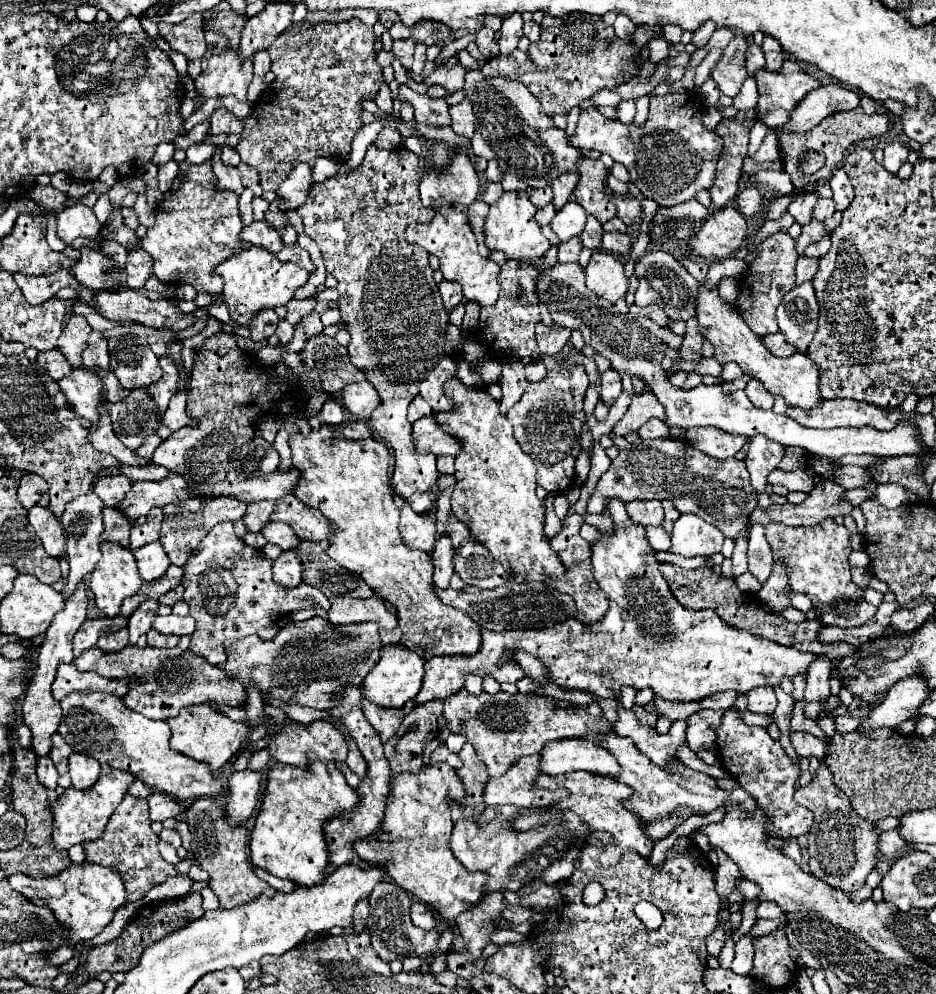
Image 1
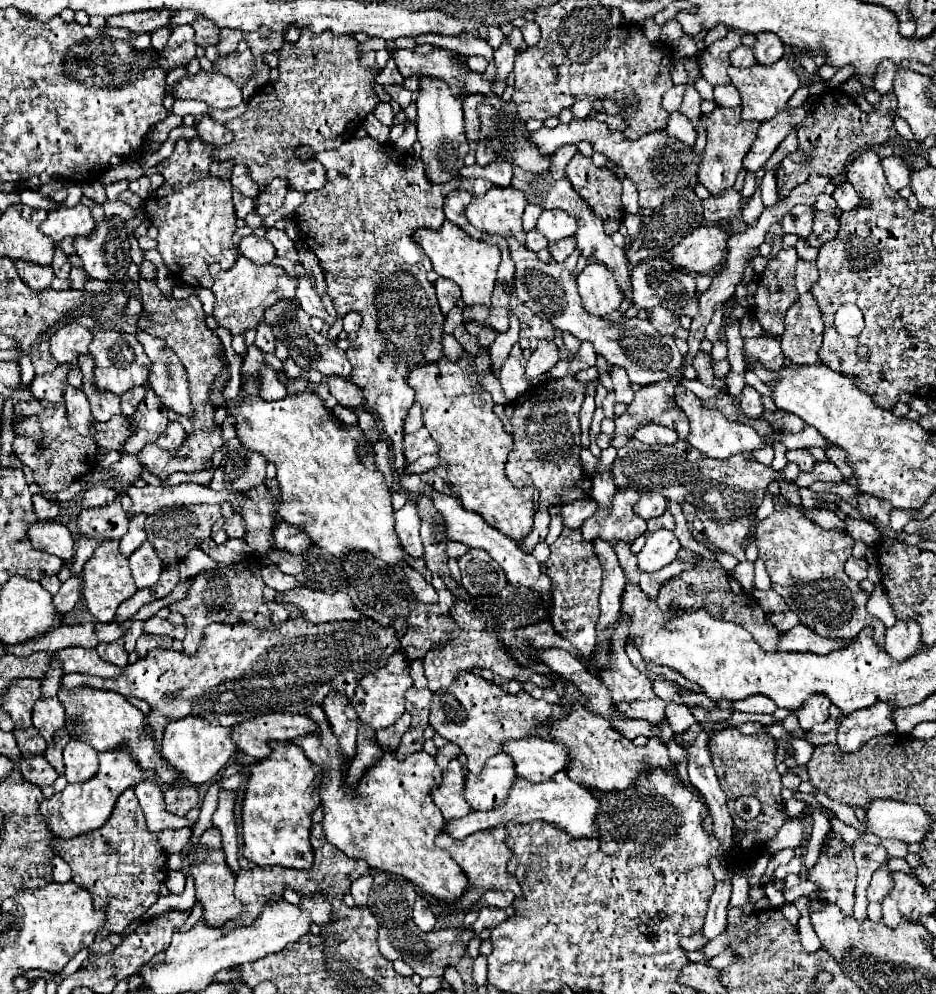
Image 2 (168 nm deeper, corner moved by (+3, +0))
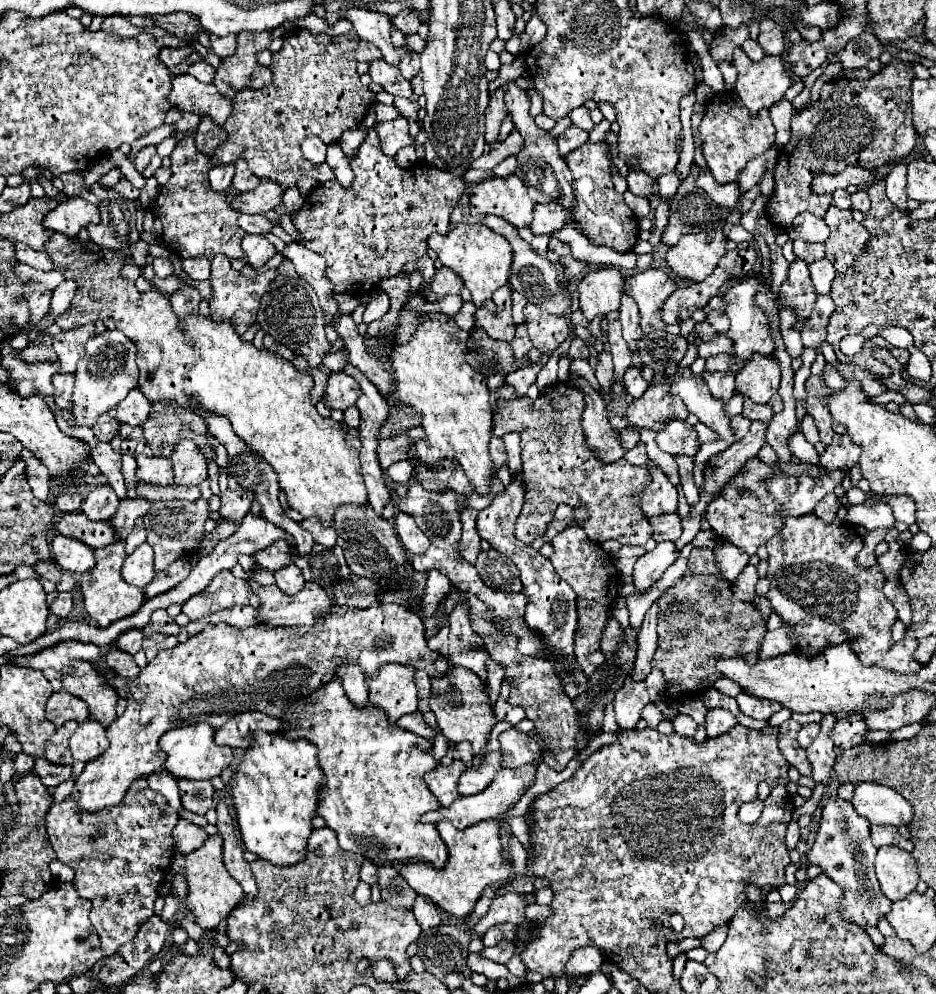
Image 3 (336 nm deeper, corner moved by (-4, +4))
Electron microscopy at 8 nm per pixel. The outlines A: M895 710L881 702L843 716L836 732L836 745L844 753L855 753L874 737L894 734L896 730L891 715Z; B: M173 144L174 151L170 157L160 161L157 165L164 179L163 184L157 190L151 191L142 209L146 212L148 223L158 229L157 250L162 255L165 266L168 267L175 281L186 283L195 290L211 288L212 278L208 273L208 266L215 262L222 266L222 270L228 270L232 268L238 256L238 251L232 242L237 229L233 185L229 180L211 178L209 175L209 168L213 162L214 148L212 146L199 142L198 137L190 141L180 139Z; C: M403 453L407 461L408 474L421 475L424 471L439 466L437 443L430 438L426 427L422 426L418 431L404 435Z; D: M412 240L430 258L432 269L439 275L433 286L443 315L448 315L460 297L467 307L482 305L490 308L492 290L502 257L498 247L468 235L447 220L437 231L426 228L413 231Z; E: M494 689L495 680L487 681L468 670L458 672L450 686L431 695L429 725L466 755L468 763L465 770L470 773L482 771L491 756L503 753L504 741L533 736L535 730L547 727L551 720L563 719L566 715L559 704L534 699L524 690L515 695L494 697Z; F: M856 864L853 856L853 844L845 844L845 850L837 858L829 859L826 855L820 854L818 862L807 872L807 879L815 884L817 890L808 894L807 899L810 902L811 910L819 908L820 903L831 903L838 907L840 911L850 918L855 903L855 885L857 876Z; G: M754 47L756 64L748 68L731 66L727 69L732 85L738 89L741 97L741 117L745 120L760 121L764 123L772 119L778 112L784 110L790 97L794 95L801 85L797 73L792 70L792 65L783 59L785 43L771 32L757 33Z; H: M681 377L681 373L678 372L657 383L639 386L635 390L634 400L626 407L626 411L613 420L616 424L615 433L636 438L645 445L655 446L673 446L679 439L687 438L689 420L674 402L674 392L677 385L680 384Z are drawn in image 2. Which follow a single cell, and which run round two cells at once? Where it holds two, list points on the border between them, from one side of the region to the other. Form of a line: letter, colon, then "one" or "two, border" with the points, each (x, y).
A: one
B: one
C: two, border (436, 453), (424, 454), (407, 464)
D: two, border (439, 277), (445, 276), (449, 278), (458, 287), (461, 296)
E: one
F: one
G: two, border (782, 58), (770, 64), (757, 63)
H: two, border (633, 437), (645, 424), (656, 422), (672, 427), (677, 432), (679, 438)

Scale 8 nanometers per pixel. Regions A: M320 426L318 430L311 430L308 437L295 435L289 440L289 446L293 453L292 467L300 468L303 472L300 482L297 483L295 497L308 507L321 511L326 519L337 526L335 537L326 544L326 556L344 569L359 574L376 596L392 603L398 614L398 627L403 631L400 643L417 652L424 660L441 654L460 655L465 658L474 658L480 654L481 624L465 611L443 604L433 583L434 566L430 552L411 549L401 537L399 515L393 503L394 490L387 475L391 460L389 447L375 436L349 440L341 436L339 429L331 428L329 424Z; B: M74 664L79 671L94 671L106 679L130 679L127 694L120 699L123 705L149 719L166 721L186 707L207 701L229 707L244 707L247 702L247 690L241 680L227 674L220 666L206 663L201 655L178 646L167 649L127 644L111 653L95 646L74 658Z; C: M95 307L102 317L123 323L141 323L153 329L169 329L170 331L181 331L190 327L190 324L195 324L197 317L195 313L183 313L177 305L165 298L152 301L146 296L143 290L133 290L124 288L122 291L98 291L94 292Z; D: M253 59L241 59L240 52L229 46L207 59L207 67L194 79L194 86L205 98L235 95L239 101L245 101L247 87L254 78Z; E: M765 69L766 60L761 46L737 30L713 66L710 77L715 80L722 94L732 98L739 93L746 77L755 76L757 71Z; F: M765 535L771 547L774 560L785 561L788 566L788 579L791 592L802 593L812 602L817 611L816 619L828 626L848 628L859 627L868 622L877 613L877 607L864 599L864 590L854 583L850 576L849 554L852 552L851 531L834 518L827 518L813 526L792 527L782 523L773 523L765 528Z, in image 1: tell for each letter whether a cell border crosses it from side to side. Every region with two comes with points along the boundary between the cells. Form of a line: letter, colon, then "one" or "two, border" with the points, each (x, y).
A: one
B: one
C: one
D: one
E: two, border (751, 42), (744, 52), (746, 73), (748, 75)
F: one

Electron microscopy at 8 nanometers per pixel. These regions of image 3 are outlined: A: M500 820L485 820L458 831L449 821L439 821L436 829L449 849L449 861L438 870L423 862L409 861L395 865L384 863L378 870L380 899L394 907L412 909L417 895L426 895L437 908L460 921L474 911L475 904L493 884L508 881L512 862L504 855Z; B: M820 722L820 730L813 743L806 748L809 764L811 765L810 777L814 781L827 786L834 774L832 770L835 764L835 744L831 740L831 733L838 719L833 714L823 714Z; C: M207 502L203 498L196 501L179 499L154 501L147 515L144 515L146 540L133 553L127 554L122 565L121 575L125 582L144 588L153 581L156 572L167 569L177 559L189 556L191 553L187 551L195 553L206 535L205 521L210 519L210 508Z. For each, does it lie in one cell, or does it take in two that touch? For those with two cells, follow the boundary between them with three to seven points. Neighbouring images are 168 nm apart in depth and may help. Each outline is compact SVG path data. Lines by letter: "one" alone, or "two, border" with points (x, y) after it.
A: two, border (397, 865), (398, 872), (418, 894)
B: one
C: two, border (146, 539), (146, 542), (153, 551), (153, 566), (156, 571)

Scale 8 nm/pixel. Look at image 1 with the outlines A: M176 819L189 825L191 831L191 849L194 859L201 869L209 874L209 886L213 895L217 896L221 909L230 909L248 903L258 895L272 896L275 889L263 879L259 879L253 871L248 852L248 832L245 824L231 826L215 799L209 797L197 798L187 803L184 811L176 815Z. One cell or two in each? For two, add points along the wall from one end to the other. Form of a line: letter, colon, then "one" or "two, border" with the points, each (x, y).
A: one

